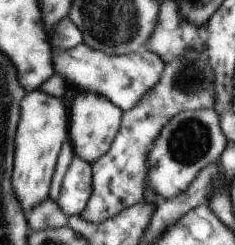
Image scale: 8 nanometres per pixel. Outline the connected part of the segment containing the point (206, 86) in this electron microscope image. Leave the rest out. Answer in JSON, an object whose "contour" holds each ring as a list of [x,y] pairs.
{"contour":[[[206,47],[186,49],[180,56],[165,61],[158,82],[129,111],[122,113],[119,131],[110,150],[91,163],[92,194],[80,214],[84,220],[100,224],[144,198],[150,174],[150,152],[160,131],[182,111],[215,108],[214,74]]]}

